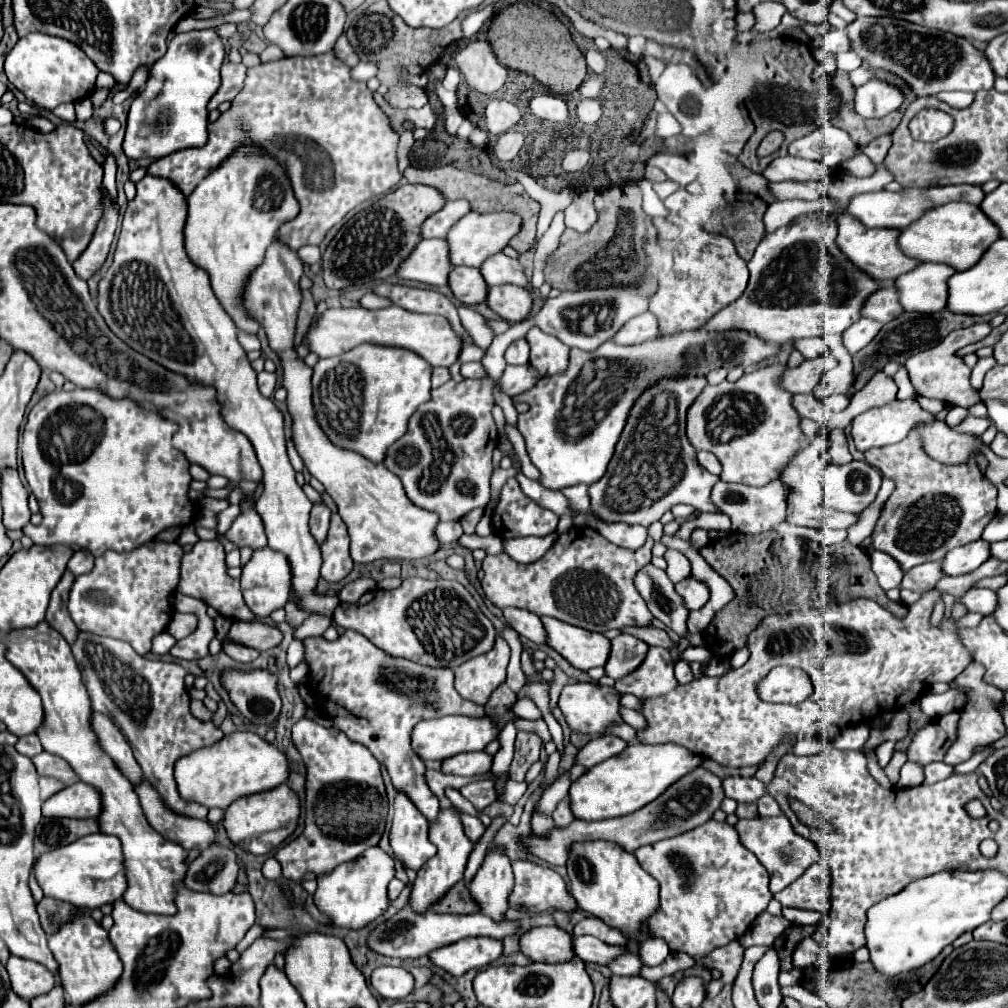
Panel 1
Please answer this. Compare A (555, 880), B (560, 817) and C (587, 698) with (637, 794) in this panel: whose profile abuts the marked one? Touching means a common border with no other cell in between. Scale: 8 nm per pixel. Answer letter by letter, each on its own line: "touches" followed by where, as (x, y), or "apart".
A: apart
B: touches (570, 806)
C: apart

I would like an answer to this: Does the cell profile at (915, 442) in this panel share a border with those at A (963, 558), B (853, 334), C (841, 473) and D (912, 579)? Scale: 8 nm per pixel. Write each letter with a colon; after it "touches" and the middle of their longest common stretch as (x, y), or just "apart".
A: touches (960, 545)
B: apart
C: touches (874, 467)
D: touches (922, 563)

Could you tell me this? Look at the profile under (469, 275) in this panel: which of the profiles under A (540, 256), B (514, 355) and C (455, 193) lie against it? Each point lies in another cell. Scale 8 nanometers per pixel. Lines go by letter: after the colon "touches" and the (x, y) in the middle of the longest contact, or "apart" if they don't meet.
A: apart
B: apart
C: apart

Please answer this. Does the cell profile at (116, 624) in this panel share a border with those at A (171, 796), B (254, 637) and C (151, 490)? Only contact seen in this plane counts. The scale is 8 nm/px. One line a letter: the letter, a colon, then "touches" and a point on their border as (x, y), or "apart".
A: touches (115, 638)
B: apart
C: touches (124, 551)

